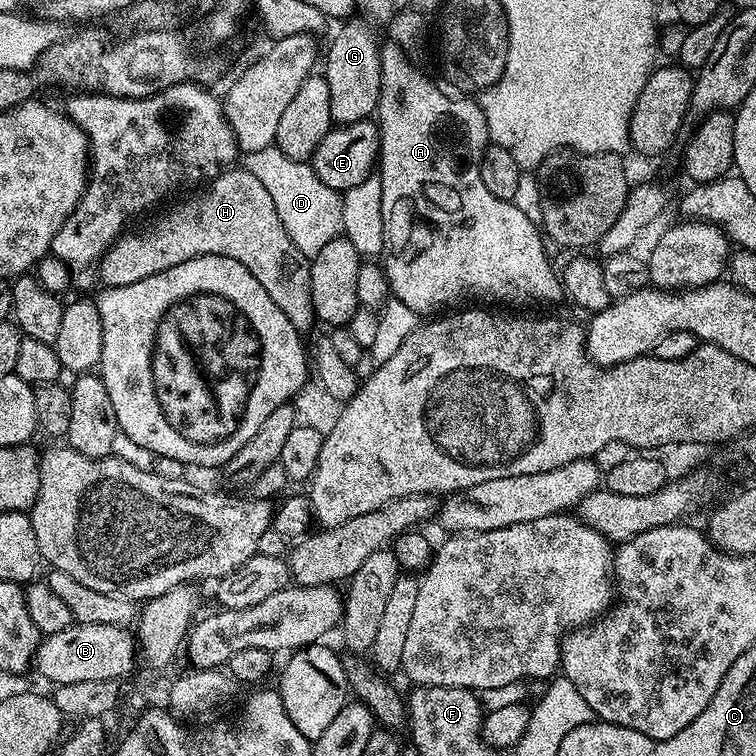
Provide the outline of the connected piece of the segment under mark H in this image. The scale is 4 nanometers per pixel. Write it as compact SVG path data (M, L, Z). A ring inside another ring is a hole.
M243 166L225 168L219 176L201 187L197 196L181 202L177 208L161 214L157 220L149 222L145 228L137 232L125 231L114 243L108 247L108 252L100 259L98 273L100 284L113 288L114 286L130 286L130 282L142 282L142 278L150 278L150 274L162 274L162 270L170 270L170 266L178 266L182 262L190 262L190 258L199 256L225 256L234 258L234 262L242 262L258 282L262 282L262 290L270 294L274 306L290 318L295 328L307 330L311 324L317 323L316 311L310 298L310 270L309 257L302 255L298 246L290 242L290 234L286 234L286 226L282 226L282 218L278 218L278 210L274 210L274 202L270 194Z

